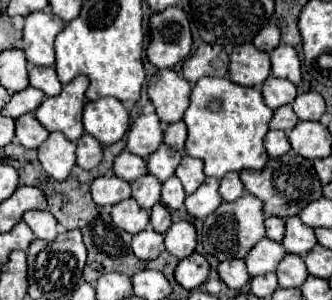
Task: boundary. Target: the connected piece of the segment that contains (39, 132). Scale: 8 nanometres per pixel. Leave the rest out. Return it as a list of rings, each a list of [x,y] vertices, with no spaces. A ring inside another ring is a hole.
[[[24,114],[16,120],[16,140],[24,148],[38,148],[48,138],[48,130],[36,120],[34,114]]]

